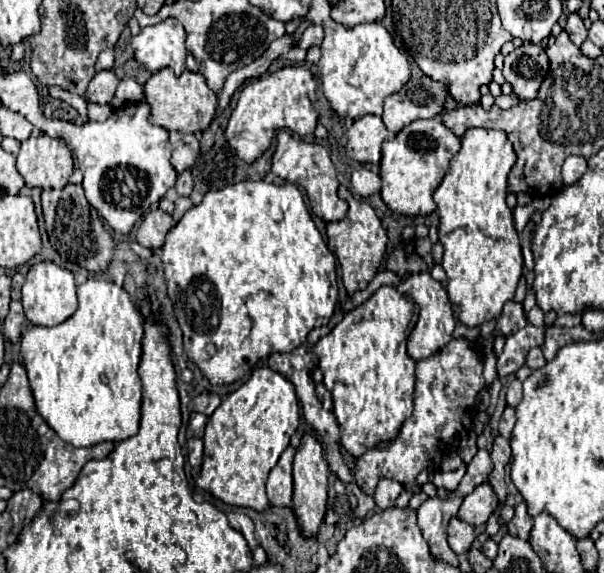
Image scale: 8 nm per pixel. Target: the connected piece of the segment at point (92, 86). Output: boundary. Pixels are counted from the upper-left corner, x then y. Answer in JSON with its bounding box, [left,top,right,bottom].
[86,70,118,104]

